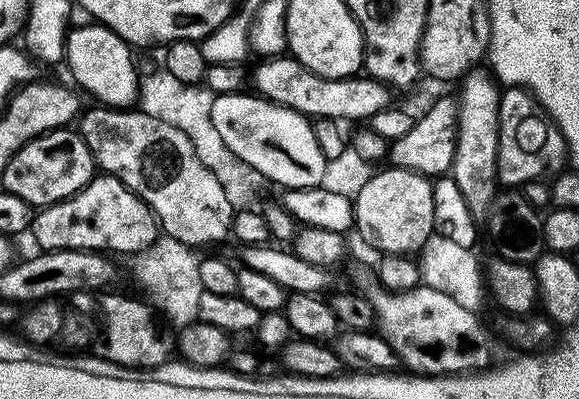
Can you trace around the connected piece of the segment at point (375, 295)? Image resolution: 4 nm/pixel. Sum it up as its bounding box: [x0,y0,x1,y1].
[370,287,489,377]

